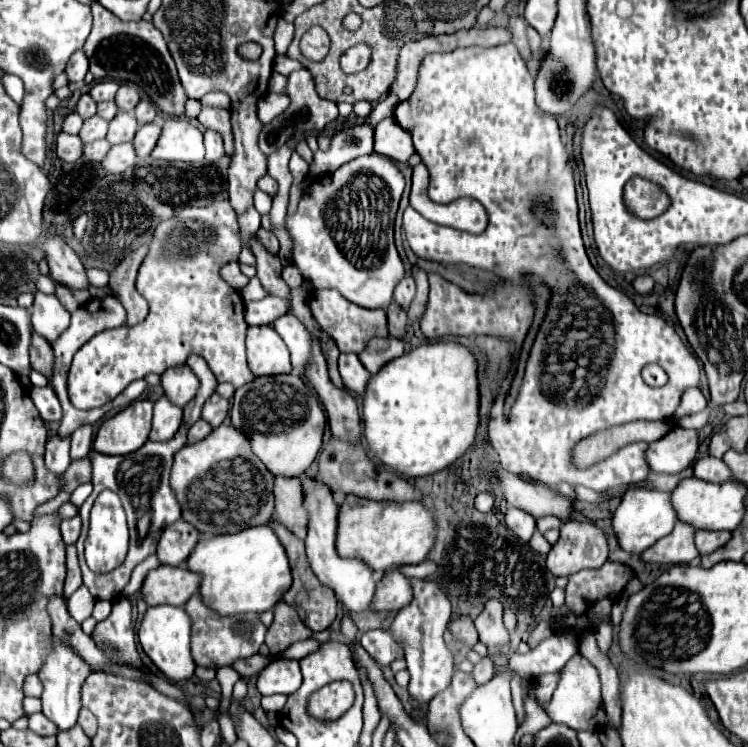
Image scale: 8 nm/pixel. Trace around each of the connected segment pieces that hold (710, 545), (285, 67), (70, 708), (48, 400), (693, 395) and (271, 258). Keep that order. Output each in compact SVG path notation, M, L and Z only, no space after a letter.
M696 531L696 547L700 555L712 553L732 539L730 531Z
M278 55L278 57L274 59L274 71L282 73L282 75L290 75L290 73L296 71L296 69L302 69L302 65L300 65L298 61L292 61L292 59L286 57L286 55Z
M54 635L50 637L52 643L52 655L48 655L48 661L44 663L44 669L40 669L40 679L44 683L44 693L42 693L42 711L44 715L58 727L58 731L68 731L76 725L78 711L80 711L80 687L84 679L90 675L90 667L68 649L60 639Z
M50 385L30 387L30 397L32 397L32 401L34 401L34 405L40 411L40 417L44 421L60 421L62 407L60 407L60 401Z
M688 387L682 393L682 403L680 403L678 411L676 411L676 419L682 417L682 415L688 415L688 413L698 413L704 407L706 407L706 399L700 393L700 389L698 387Z
M252 239L252 249L256 253L256 269L258 269L258 279L262 283L262 287L274 295L274 297L282 297L288 299L290 303L290 313L292 311L292 297L290 297L290 287L284 285L284 279L280 277L282 273L282 261L276 255L270 255L256 239Z

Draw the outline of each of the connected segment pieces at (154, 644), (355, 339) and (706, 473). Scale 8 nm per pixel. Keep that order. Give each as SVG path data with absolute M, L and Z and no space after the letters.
M148 607L140 629L138 629L138 641L144 649L144 653L152 659L152 663L170 679L170 681L184 681L194 675L196 663L190 653L190 631L192 621L184 607Z
M322 289L320 293L314 293L312 299L310 299L310 311L312 311L314 319L320 323L320 327L336 341L336 345L344 353L360 353L360 349L364 349L364 345L376 333L388 335L386 311L384 309L364 309L360 305L350 303L348 299L344 299L334 289Z
M704 455L694 465L694 477L702 479L702 481L712 481L712 483L724 483L732 477L732 473L730 473L728 465L724 465L722 459Z

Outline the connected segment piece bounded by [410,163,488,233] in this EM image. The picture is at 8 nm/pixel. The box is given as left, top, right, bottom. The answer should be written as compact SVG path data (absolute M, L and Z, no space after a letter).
M418 163L414 167L414 175L412 175L410 205L420 215L424 215L426 219L430 219L438 225L454 227L454 229L466 231L466 233L482 233L486 229L488 215L486 215L486 209L476 199L464 197L454 203L440 205L440 203L434 203L428 199L426 187L428 187L428 171L422 163Z

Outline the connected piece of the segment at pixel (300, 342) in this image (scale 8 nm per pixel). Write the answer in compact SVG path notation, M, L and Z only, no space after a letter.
M290 313L278 317L272 323L274 331L284 339L286 347L292 355L292 367L304 377L304 365L310 359L310 333L308 329Z

